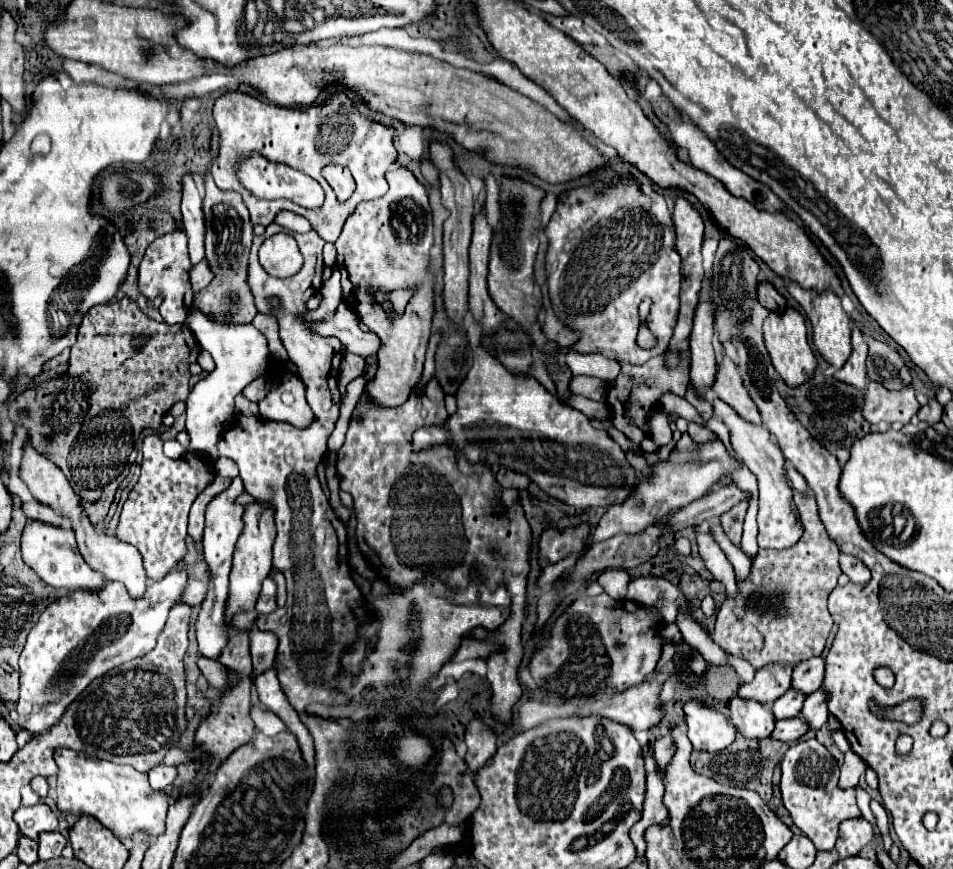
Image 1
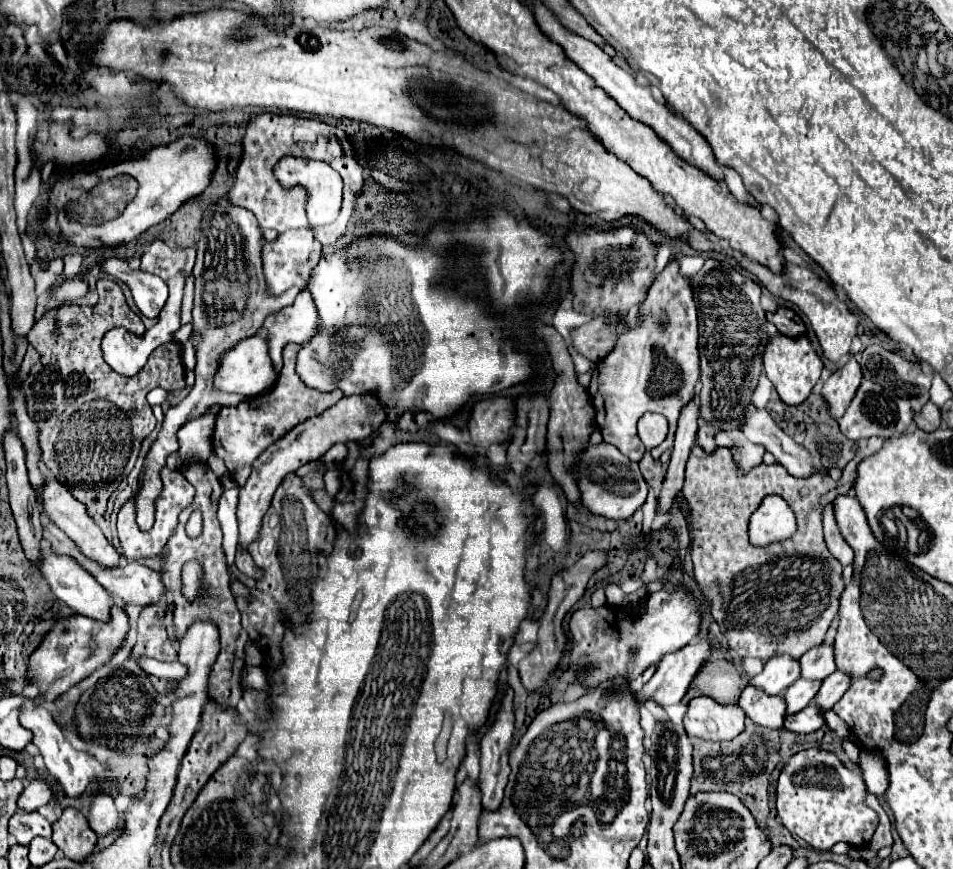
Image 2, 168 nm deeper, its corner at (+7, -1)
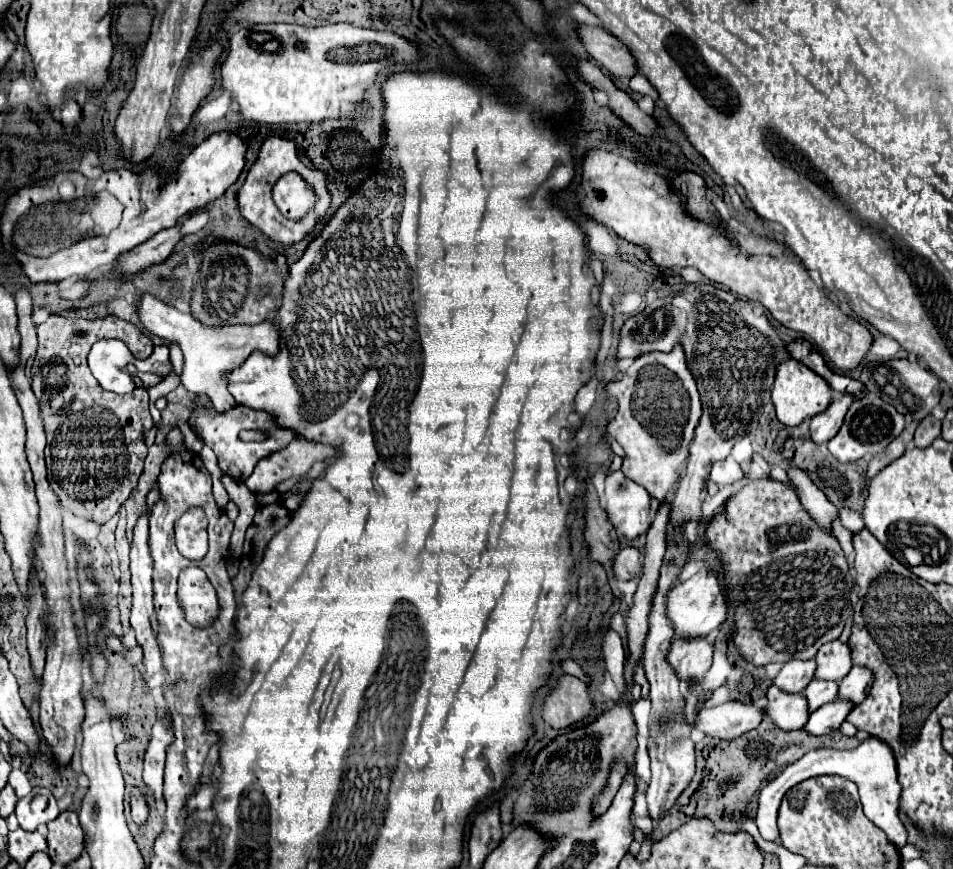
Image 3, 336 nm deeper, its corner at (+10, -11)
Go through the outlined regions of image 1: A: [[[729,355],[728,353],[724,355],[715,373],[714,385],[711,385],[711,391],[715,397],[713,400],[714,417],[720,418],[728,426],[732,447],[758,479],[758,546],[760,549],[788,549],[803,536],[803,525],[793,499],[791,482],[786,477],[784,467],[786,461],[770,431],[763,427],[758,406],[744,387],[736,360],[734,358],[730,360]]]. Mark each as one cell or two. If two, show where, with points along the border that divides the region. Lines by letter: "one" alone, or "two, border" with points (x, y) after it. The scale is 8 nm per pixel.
A: two, border (715, 398), (724, 401), (743, 419), (761, 425)

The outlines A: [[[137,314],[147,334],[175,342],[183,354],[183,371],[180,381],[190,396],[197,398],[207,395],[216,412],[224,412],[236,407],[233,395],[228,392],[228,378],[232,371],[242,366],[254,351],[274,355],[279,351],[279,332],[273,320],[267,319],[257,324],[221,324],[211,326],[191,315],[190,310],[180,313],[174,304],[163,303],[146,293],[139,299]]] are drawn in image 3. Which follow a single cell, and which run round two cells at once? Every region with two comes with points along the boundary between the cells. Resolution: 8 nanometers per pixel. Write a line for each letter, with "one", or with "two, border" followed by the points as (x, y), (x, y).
A: one

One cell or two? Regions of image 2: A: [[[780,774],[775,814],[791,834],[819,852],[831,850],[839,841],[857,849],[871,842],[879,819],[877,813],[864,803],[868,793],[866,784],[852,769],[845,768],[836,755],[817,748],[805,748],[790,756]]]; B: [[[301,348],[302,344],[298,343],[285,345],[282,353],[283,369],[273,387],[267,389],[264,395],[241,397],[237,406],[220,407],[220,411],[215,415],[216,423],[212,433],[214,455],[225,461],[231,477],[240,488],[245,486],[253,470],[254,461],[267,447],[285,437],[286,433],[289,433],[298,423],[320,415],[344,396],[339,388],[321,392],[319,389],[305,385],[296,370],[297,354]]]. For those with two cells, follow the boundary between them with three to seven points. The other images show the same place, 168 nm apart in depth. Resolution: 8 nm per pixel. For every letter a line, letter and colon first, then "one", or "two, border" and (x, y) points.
A: one
B: one

